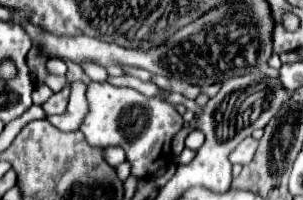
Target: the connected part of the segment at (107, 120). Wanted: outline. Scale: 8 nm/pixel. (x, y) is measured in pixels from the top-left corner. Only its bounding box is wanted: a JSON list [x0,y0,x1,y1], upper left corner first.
[80,83,182,179]

